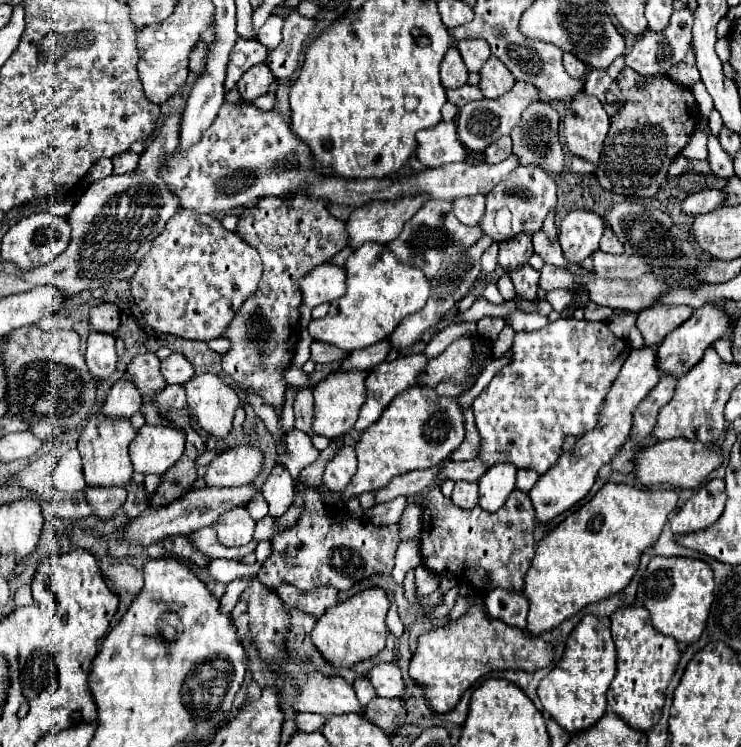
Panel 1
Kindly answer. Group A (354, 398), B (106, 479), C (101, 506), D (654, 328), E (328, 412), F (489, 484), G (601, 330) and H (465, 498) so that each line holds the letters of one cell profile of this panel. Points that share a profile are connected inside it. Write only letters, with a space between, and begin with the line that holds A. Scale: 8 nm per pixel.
A E
B
C
D
F
G
H

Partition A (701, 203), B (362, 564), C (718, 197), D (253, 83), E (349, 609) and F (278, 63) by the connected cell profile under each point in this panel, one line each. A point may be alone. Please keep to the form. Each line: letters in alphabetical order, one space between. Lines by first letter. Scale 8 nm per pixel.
A C
B
D
E
F

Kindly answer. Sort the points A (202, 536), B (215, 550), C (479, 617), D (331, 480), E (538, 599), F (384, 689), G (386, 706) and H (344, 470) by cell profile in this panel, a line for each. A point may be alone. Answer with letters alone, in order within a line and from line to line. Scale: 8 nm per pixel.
A B
C
D H
E
F
G

